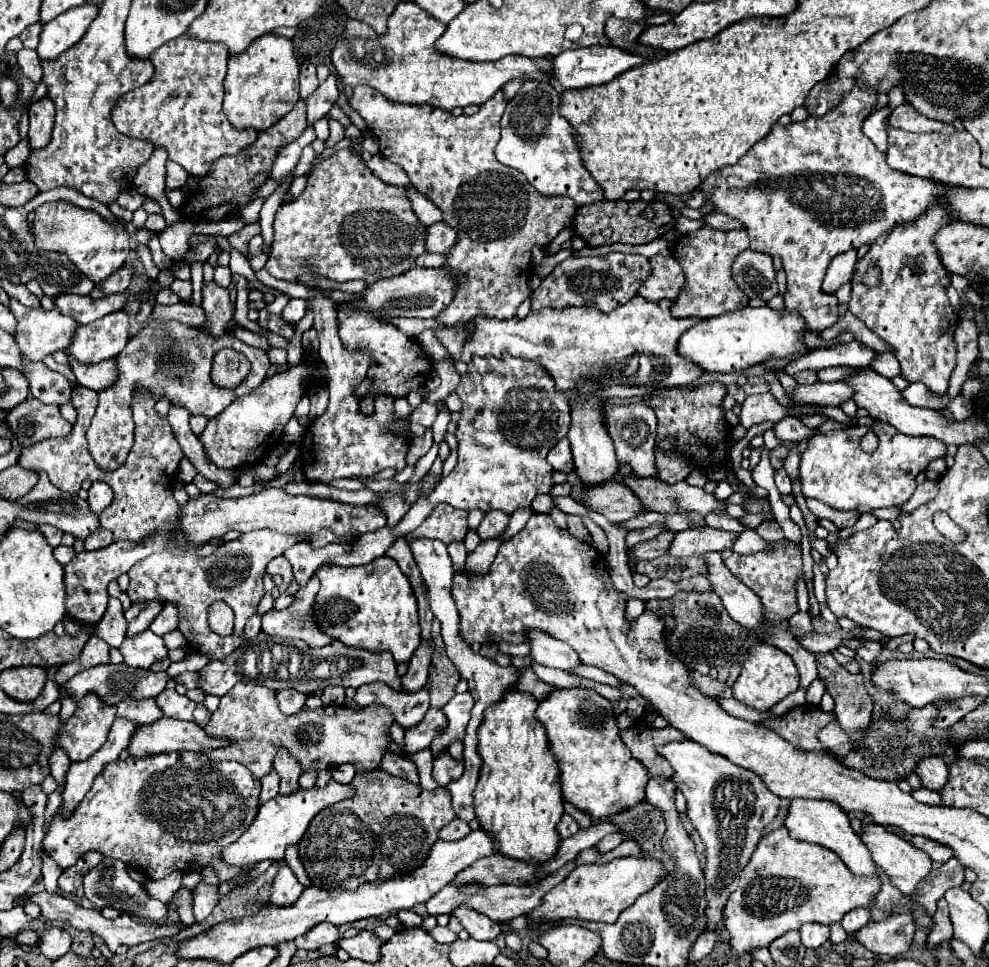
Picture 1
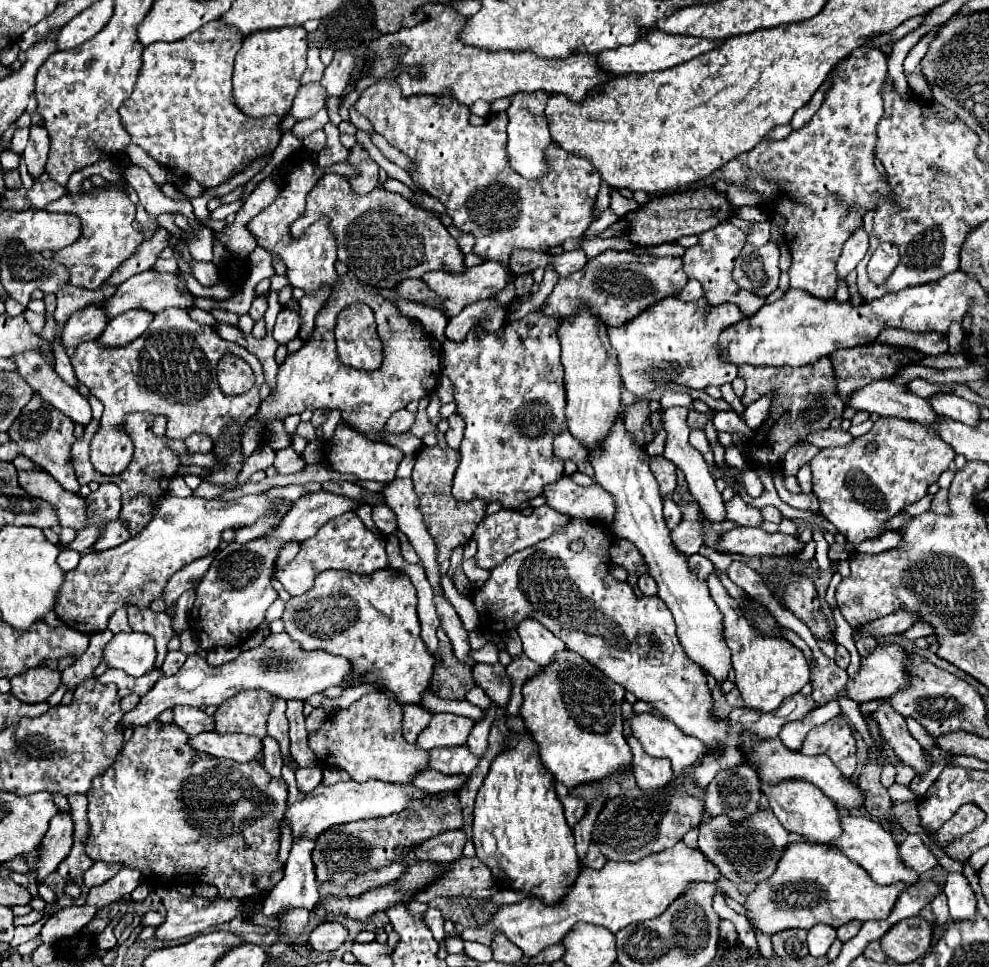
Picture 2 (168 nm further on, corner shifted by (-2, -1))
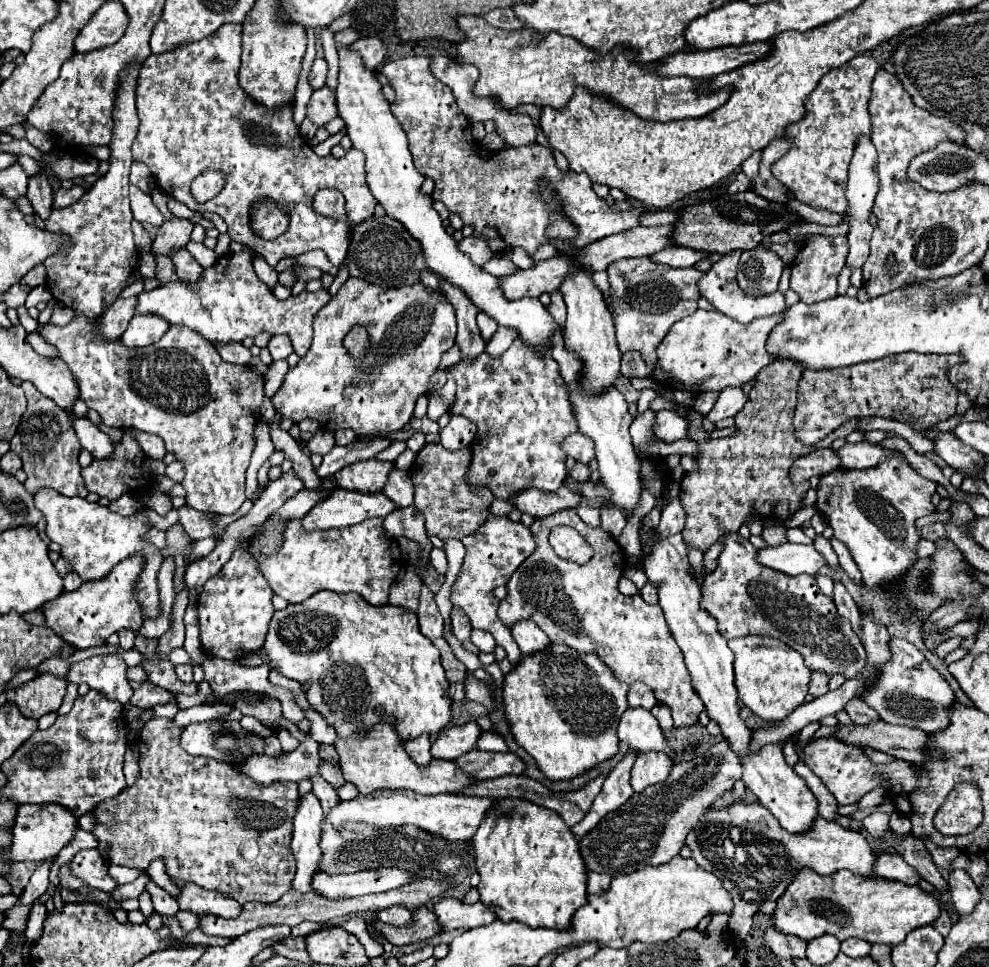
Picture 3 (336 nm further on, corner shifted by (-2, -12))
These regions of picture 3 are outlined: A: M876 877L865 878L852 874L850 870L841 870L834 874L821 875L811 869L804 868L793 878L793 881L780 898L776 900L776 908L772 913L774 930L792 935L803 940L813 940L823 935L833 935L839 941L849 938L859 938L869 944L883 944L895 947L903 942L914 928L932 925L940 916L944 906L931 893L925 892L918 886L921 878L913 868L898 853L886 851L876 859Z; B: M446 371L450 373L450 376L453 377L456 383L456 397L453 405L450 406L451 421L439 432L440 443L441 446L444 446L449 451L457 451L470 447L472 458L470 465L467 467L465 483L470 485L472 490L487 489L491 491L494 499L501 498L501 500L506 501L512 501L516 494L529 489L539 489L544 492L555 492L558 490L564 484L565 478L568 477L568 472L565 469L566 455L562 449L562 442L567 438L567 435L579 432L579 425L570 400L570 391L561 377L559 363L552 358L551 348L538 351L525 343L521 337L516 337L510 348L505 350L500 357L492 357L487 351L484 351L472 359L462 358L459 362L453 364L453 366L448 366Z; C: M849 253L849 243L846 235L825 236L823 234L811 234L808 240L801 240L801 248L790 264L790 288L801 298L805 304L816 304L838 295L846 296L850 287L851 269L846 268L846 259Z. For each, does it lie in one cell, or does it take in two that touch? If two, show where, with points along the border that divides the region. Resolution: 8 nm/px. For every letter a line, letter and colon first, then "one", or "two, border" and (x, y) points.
A: two, border (876, 877), (895, 879), (906, 885), (917, 885)
B: two, border (452, 415), (454, 413), (463, 415), (476, 427), (470, 441), (470, 446)
C: two, border (845, 267), (839, 272), (837, 277), (836, 292), (838, 294)

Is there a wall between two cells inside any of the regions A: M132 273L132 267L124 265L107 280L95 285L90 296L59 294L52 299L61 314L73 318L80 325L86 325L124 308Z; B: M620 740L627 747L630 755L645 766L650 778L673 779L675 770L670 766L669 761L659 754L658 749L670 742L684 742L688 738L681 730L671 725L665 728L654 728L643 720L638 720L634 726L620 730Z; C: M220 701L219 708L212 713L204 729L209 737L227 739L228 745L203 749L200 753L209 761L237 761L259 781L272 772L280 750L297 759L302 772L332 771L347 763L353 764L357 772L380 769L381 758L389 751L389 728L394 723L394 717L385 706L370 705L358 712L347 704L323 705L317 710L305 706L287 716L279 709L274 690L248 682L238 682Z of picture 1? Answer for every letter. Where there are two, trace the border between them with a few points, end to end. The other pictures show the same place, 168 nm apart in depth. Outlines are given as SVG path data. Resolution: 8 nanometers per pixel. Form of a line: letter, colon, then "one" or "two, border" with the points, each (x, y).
A: two, border (125, 291), (112, 293), (96, 299), (89, 297)
B: one
C: one

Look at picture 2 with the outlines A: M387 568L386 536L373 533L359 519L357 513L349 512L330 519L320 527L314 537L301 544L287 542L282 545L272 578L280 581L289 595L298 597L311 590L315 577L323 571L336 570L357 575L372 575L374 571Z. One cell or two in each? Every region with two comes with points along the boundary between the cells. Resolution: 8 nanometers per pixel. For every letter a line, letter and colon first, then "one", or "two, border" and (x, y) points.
A: two, border (300, 544), (296, 555), (284, 566), (276, 568)

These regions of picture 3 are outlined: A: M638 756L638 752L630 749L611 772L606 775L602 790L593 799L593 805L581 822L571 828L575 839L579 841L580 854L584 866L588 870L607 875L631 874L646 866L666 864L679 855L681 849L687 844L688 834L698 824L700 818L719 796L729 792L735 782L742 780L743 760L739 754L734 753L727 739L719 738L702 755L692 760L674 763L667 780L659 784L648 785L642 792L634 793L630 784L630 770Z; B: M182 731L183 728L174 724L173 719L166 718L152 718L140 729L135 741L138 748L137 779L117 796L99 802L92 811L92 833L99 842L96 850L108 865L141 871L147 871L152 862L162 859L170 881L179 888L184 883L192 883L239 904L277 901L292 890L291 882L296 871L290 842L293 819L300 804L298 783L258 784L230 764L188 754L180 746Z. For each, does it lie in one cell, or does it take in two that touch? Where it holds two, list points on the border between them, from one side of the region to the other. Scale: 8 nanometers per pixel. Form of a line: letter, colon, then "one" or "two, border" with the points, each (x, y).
A: two, border (633, 792), (617, 808), (608, 812), (579, 841)
B: one

